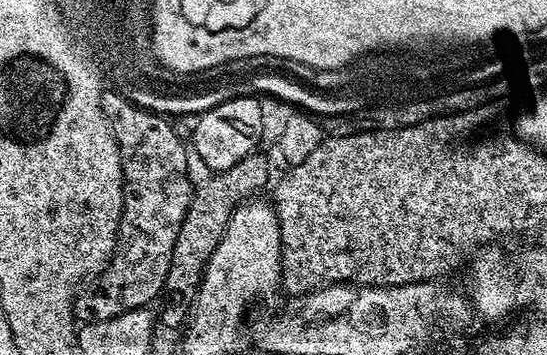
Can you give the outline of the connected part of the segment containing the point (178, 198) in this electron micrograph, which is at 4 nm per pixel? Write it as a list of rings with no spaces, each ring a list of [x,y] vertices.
[[[111,90],[103,93],[103,113],[105,118],[111,122],[111,130],[115,133],[115,139],[119,141],[119,157],[121,158],[121,166],[123,167],[123,213],[119,219],[119,243],[115,245],[115,255],[111,258],[111,263],[108,264],[106,271],[104,271],[97,280],[99,289],[96,292],[91,292],[88,296],[84,294],[76,295],[75,297],[75,319],[79,322],[90,322],[93,320],[108,320],[109,318],[117,318],[121,314],[125,314],[134,308],[148,307],[158,292],[164,291],[167,275],[169,274],[169,266],[173,258],[173,246],[177,246],[177,234],[181,234],[181,222],[185,222],[185,214],[191,205],[191,197],[193,195],[193,181],[187,171],[187,153],[188,149],[183,148],[183,144],[179,141],[177,133],[171,129],[172,122],[166,115],[160,114],[156,111],[151,111],[148,108],[139,108],[133,104],[126,95],[120,94],[118,91],[111,92]]]

